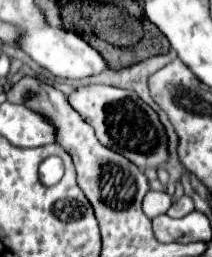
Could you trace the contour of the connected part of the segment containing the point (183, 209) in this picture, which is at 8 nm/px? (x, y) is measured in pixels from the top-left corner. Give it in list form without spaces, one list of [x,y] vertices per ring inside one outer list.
[[[182,196],[170,206],[170,210],[166,214],[172,216],[172,218],[182,218],[182,216],[190,214],[192,210],[194,210],[194,200],[190,196]]]

